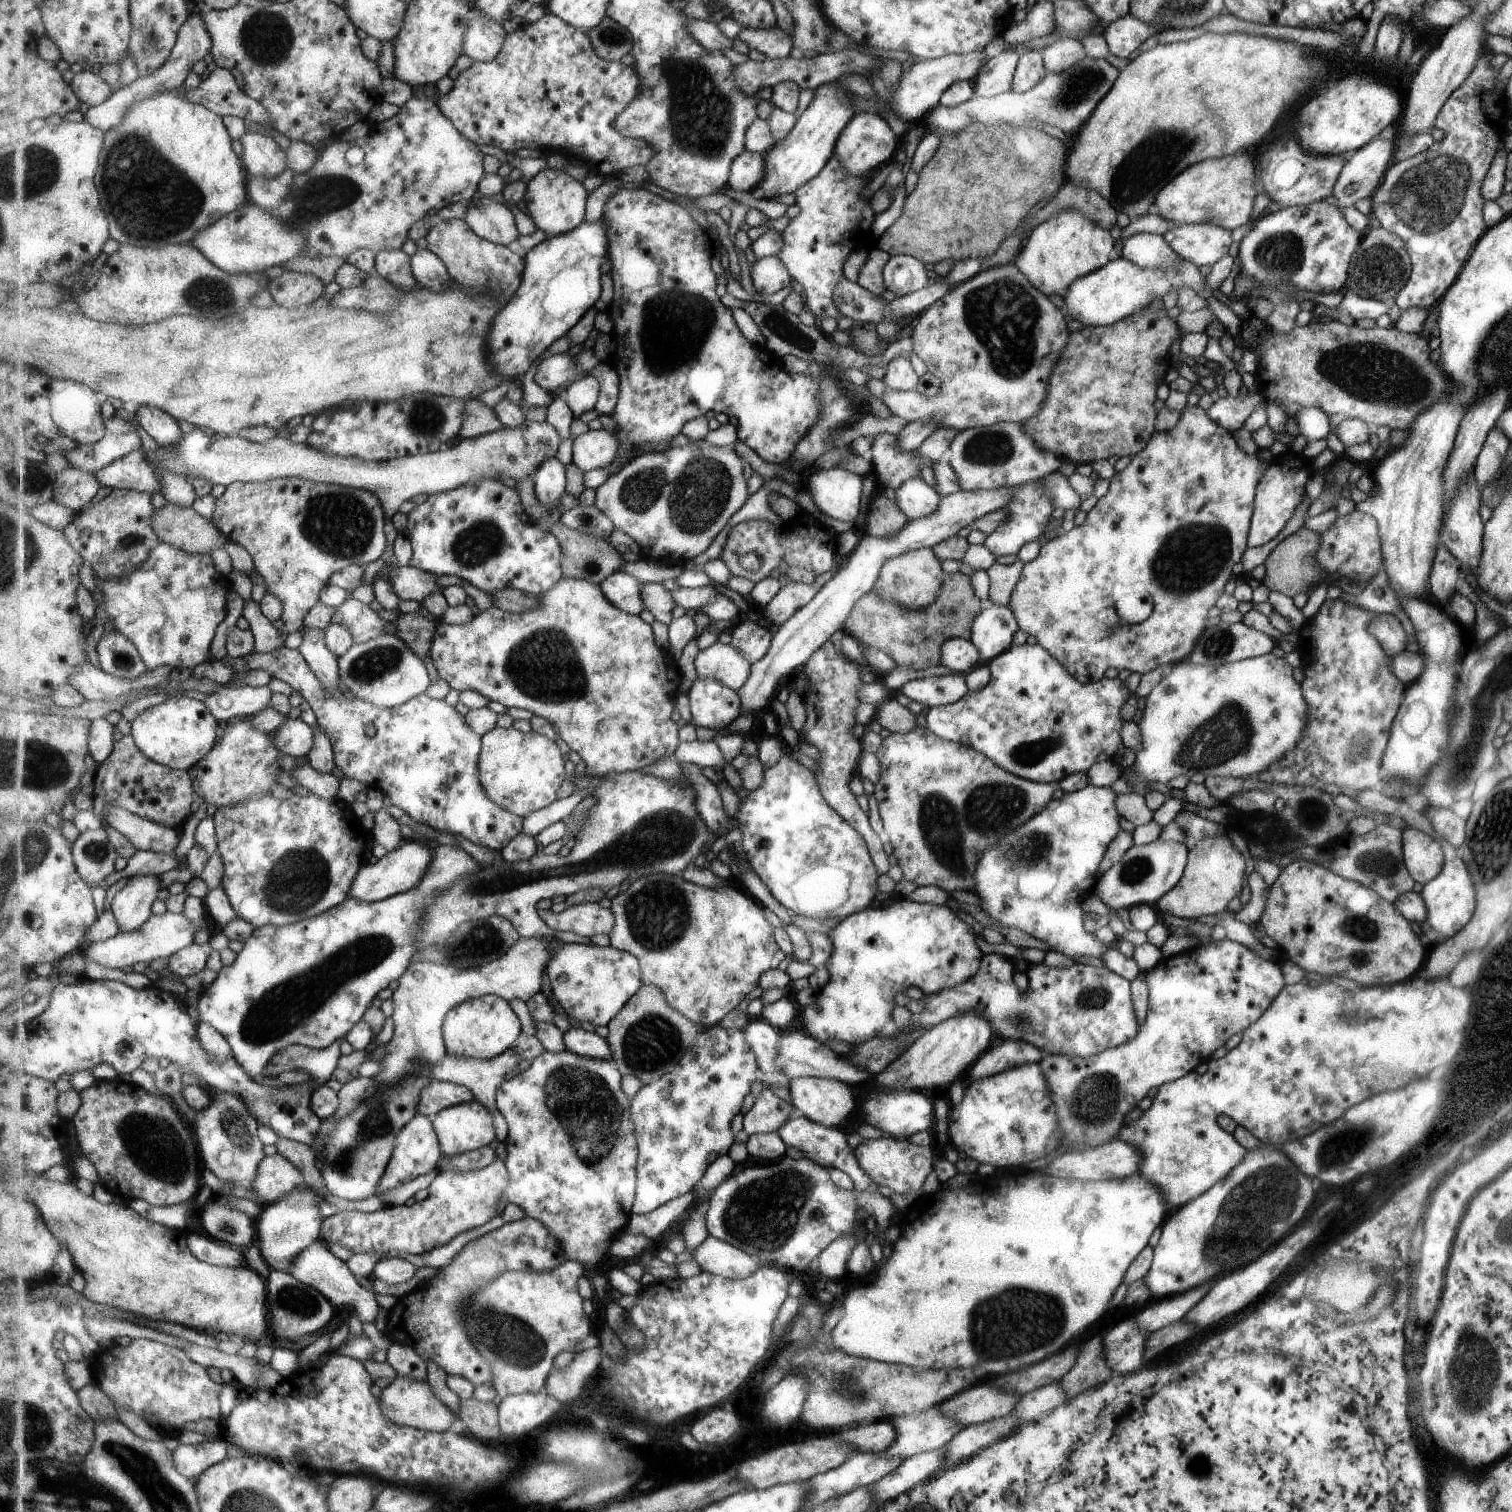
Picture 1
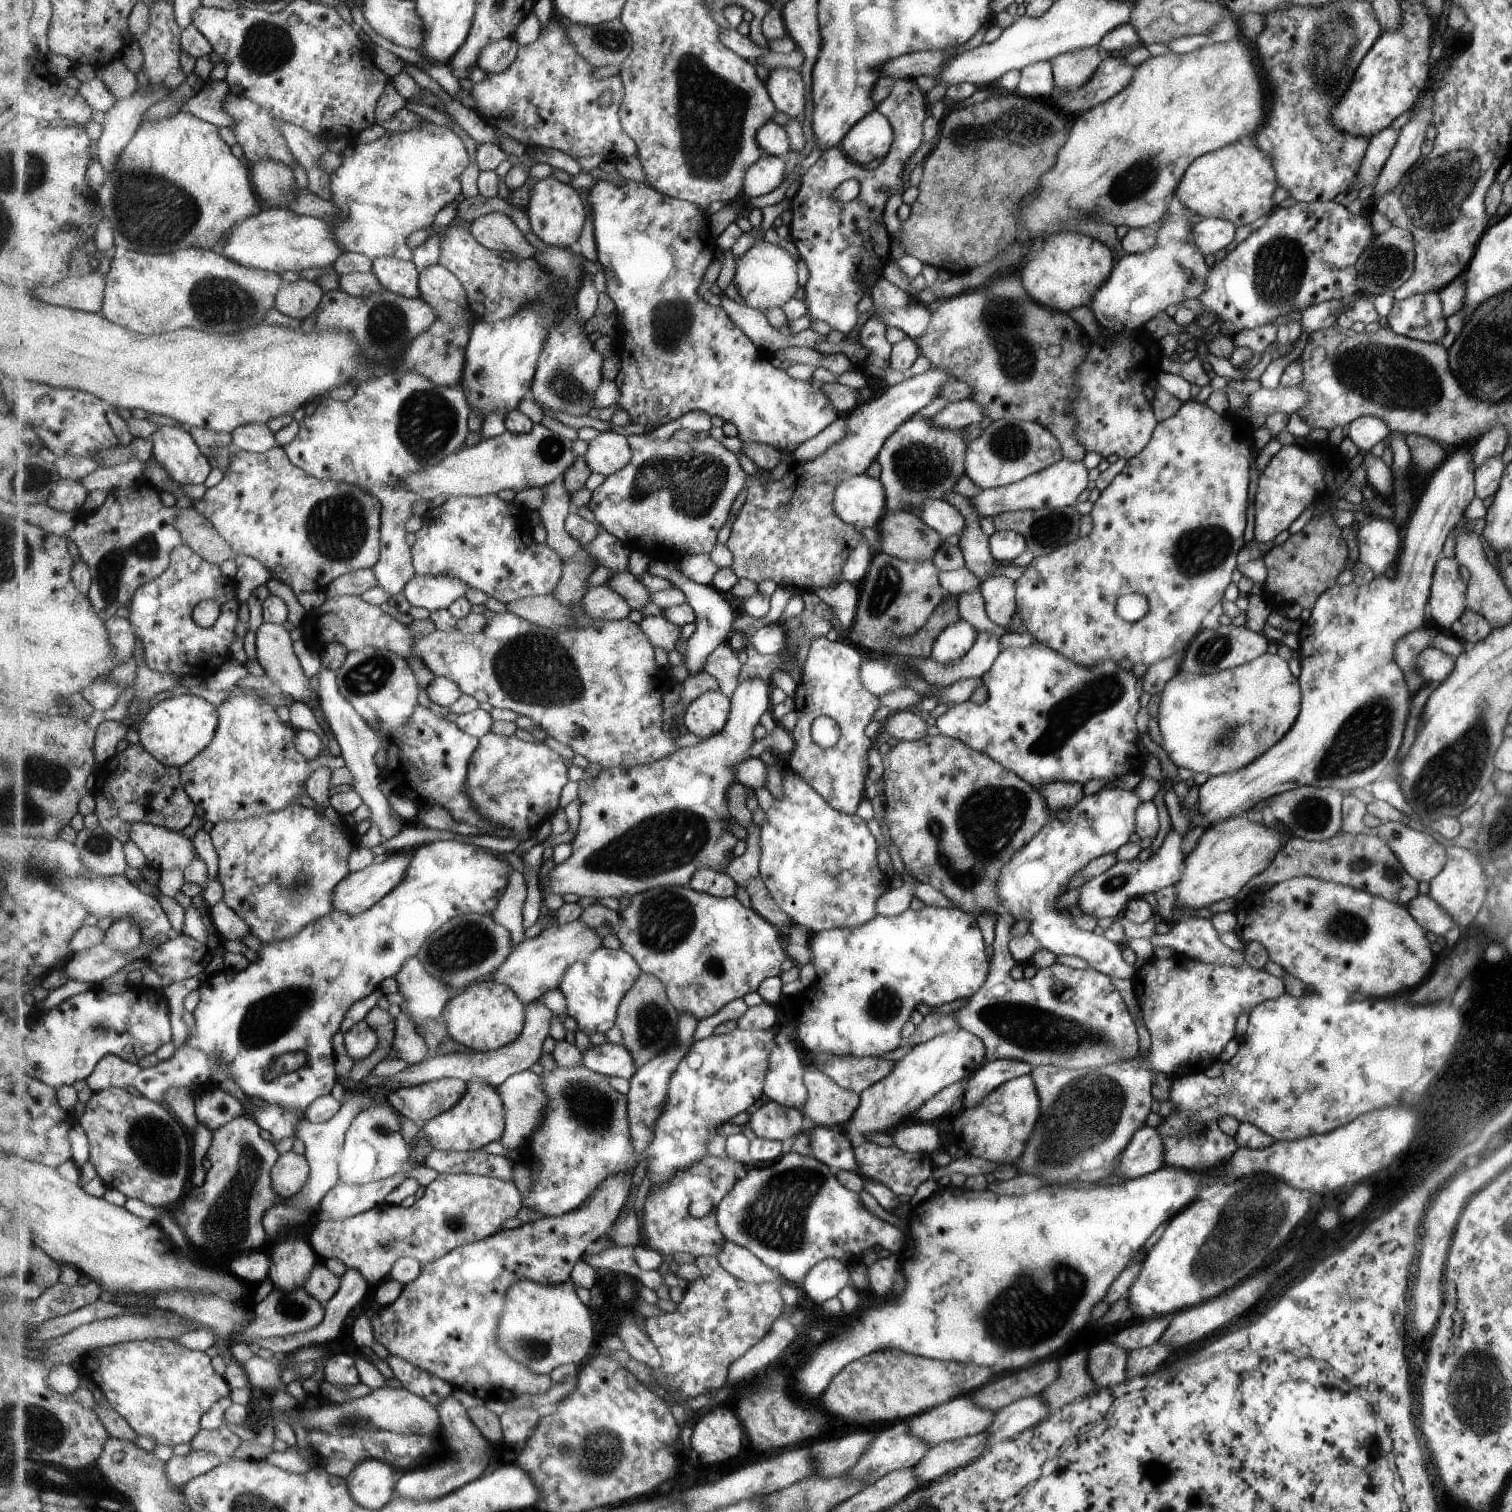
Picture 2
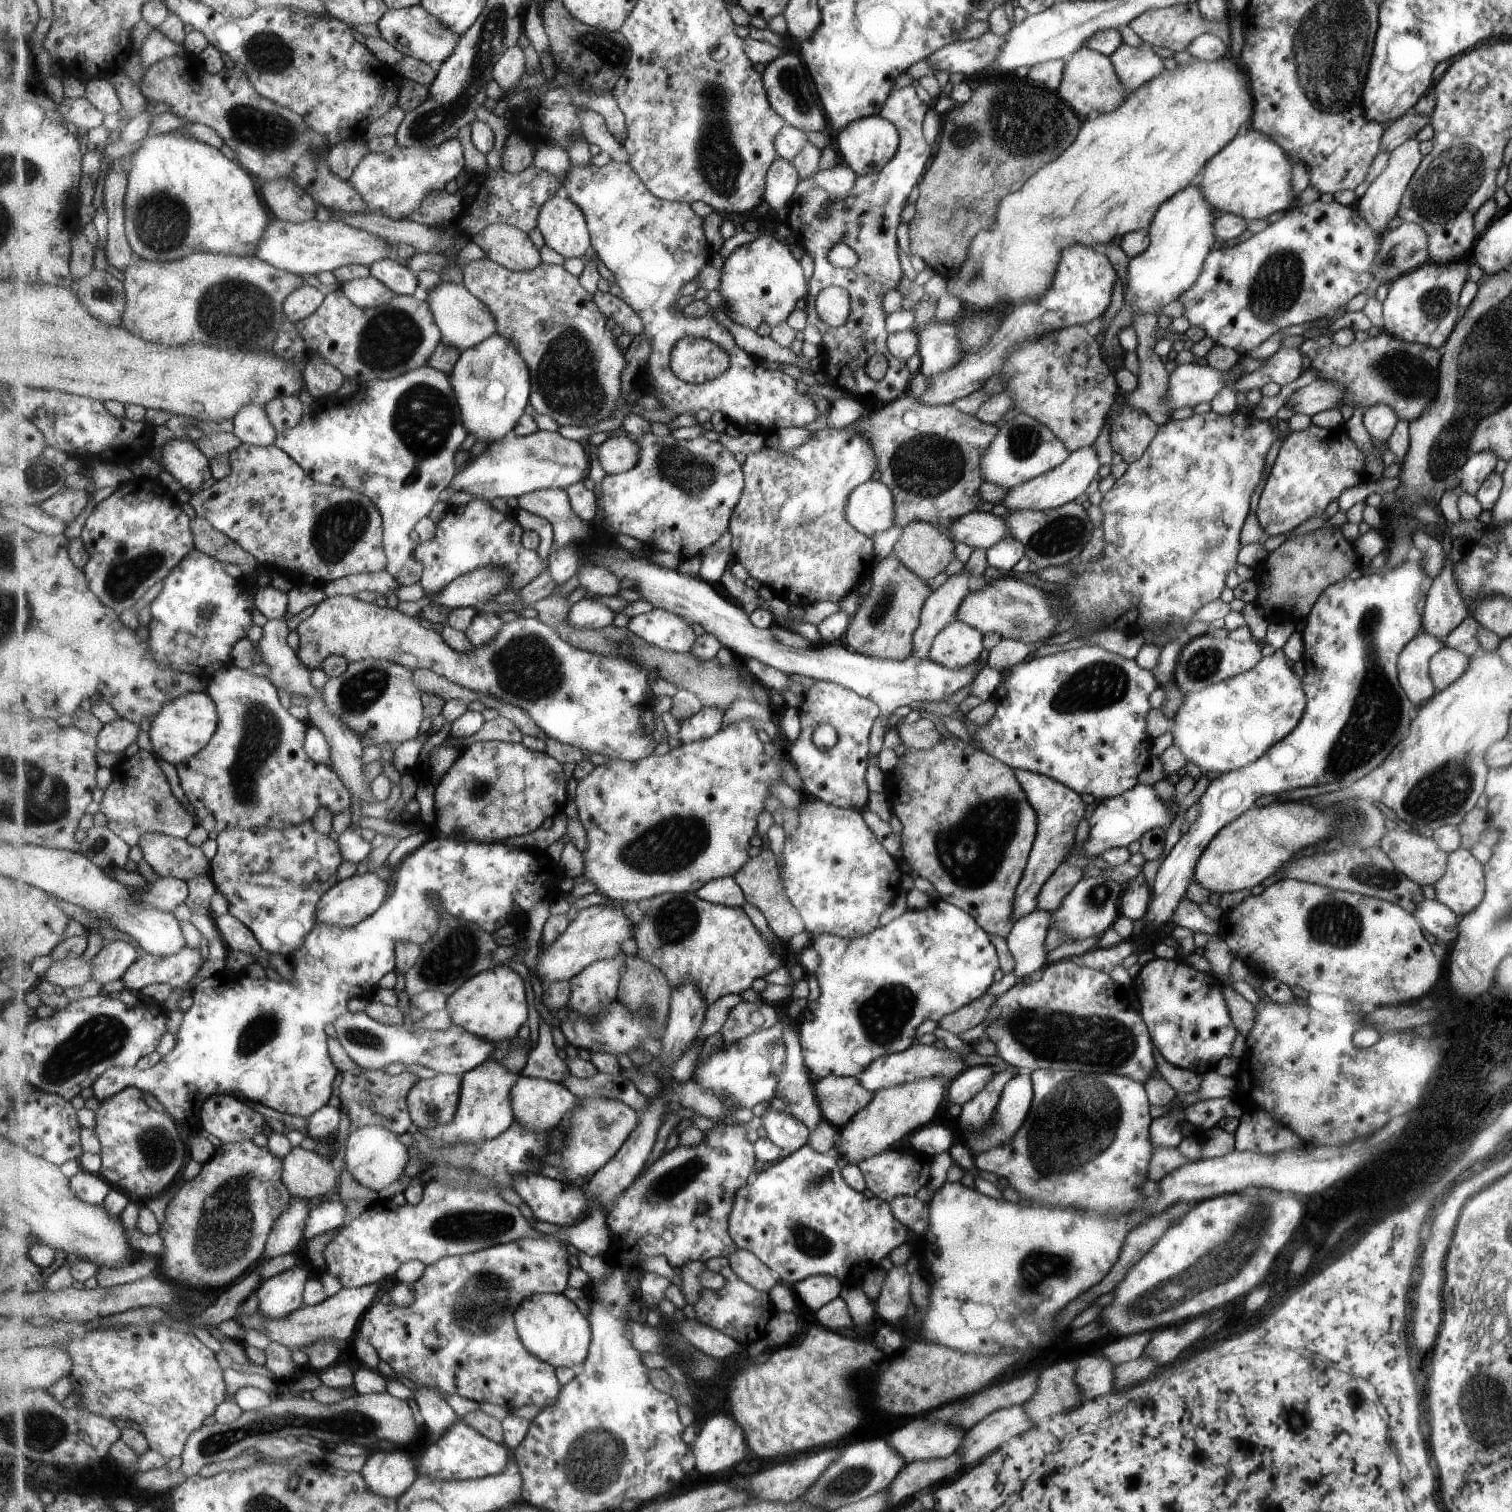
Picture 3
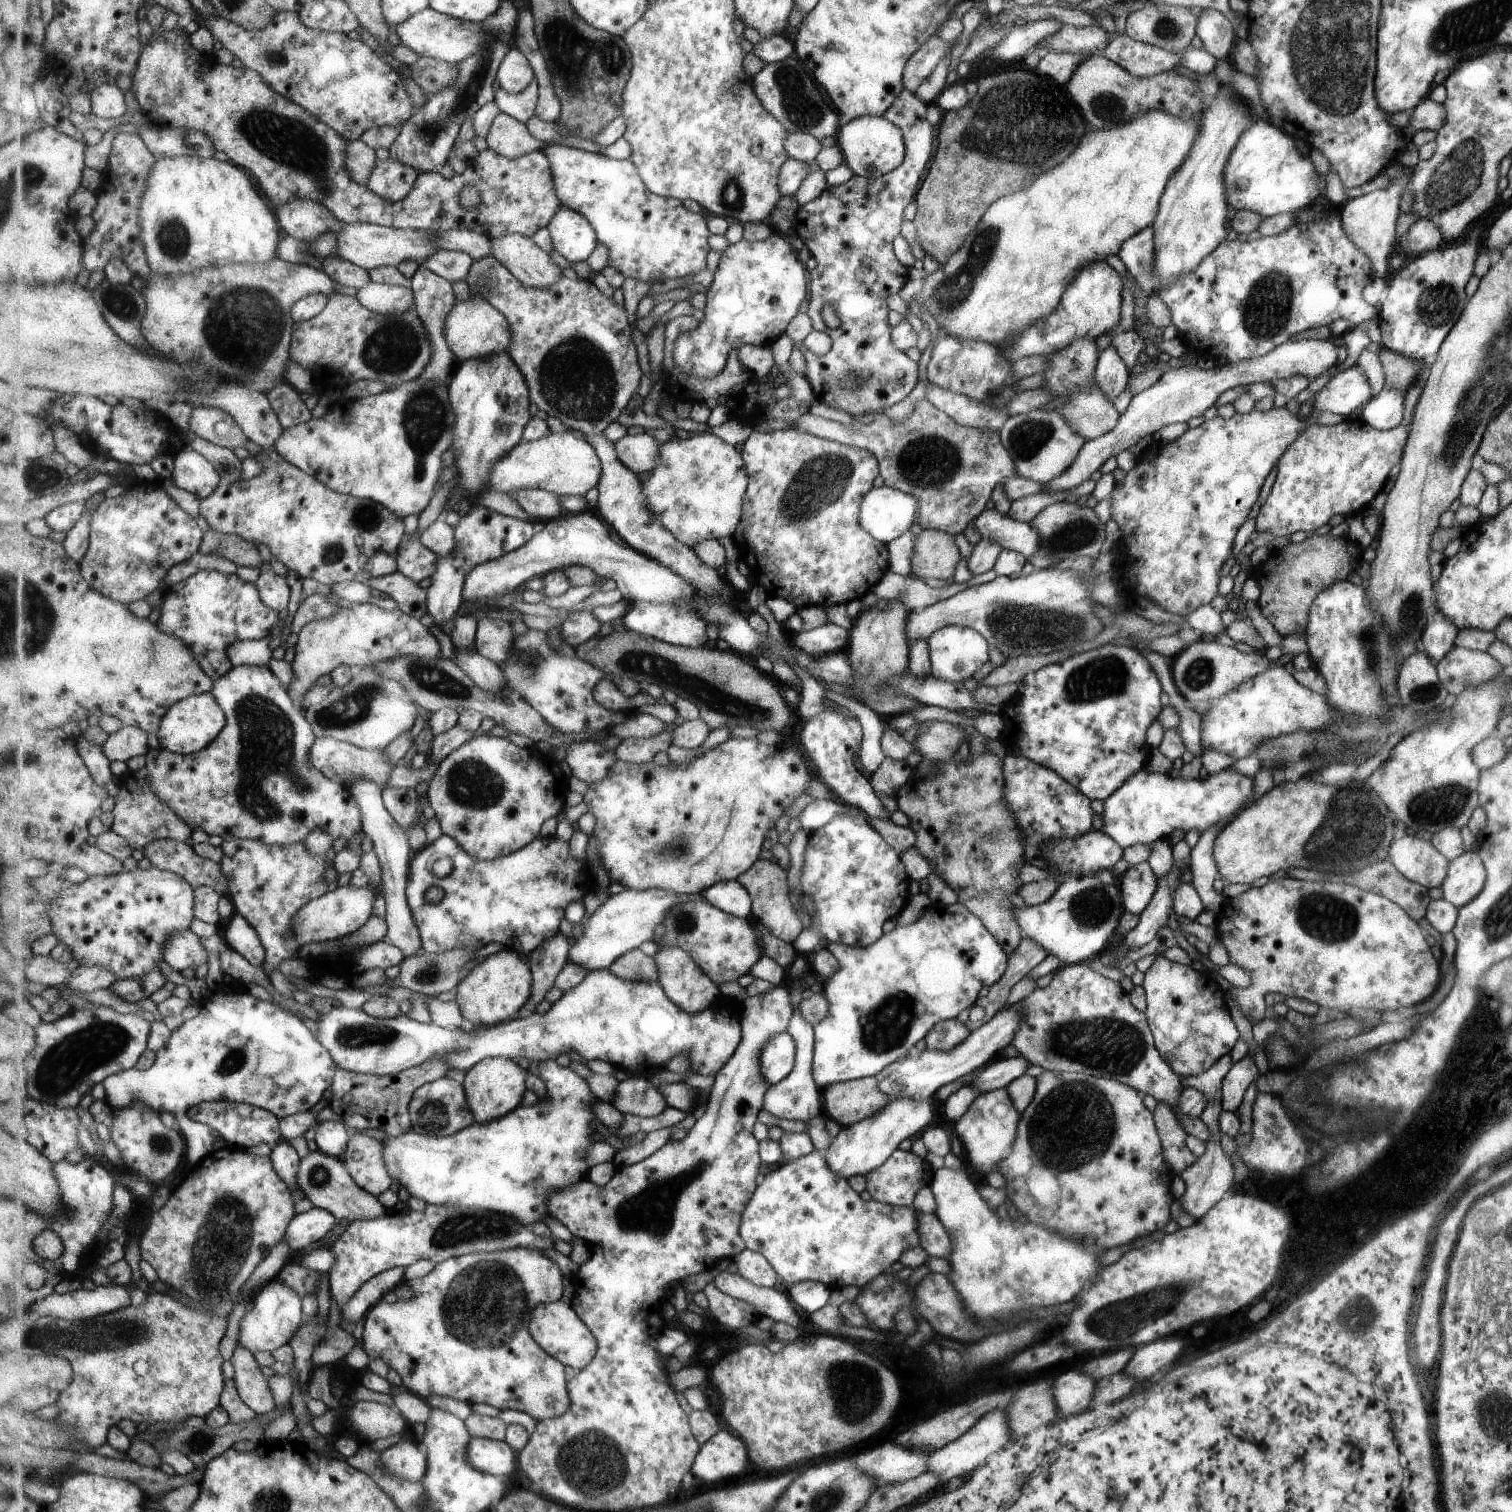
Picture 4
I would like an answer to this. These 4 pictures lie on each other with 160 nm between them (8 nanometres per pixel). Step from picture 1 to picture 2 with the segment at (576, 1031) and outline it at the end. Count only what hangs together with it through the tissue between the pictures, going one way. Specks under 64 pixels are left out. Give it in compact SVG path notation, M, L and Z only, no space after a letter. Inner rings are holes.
M613 1043L589 1044L588 1050L582 1052L584 1056L582 1064L588 1069L610 1077L623 1077L631 1080L640 1068L635 1064L631 1051L627 1049L627 1047L623 1048L622 1045Z

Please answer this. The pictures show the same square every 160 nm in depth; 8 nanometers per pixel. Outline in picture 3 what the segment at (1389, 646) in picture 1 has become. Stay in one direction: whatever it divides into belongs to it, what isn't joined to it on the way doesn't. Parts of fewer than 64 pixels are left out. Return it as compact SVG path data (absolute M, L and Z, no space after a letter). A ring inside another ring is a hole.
M1417 633L1403 647L1397 660L1399 684L1417 707L1427 702L1437 691L1429 678L1428 662L1444 644L1429 633Z

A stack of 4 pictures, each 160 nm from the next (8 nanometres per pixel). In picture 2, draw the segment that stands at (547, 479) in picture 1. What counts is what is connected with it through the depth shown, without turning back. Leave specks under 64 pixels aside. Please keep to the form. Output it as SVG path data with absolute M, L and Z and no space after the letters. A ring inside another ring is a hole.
M564 476L544 487L544 491L546 497L537 514L542 516L543 526L547 532L545 543L557 551L565 562L583 546L566 529L567 517L572 512L572 493L564 485Z

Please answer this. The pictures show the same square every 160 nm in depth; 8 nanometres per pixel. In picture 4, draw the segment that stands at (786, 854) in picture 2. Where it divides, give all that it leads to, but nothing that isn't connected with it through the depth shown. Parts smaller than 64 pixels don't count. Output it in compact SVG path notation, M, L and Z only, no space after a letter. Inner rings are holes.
M839 815L809 836L802 887L813 900L814 918L794 942L795 948L799 954L813 954L821 937L854 947L874 943L881 936L881 924L895 919L909 900L909 880L896 850L867 823Z

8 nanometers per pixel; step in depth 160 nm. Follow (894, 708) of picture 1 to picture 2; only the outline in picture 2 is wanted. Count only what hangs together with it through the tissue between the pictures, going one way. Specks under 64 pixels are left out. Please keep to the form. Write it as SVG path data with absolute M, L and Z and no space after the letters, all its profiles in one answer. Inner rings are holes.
M910 710L891 712L881 723L882 729L897 741L916 741L927 735L924 719Z

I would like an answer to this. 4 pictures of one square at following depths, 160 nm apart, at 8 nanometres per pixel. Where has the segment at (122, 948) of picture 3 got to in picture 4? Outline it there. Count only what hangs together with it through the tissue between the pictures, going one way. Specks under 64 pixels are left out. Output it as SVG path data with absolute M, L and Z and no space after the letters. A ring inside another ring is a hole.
M80 965L72 971L72 976L66 980L65 986L73 989L75 993L93 994L99 988L109 989L117 979L113 973L102 966Z

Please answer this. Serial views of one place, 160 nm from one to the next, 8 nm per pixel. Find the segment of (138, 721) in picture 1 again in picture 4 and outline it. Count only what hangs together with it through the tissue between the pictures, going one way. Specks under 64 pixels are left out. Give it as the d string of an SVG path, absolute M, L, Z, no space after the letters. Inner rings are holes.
M203 693L187 697L174 704L163 717L157 736L161 748L186 755L207 748L221 734L226 724L226 712L219 706L213 693Z

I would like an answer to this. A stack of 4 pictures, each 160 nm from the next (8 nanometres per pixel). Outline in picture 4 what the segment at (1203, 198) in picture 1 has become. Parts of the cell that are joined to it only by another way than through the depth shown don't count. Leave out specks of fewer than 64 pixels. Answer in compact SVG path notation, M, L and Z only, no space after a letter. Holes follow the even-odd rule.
M1258 119L1239 135L1227 157L1223 178L1227 204L1235 211L1243 209L1266 217L1280 212L1296 213L1315 198L1325 201L1325 175L1317 174L1307 155L1295 148L1293 137L1270 121Z

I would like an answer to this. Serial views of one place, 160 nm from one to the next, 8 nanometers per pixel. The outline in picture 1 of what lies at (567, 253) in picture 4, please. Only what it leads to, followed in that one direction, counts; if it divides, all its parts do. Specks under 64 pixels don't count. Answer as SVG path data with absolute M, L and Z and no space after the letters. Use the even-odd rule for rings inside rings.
M545 168L537 173L529 182L526 195L526 212L532 217L537 228L544 231L547 236L557 236L576 229L586 220L590 192L581 182L561 169Z

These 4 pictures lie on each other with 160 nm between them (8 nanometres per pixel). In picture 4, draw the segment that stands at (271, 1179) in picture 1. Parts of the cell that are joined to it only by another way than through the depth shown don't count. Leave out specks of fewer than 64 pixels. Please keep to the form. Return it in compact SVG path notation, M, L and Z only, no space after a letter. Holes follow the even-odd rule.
M319 1148L302 1159L298 1172L298 1186L305 1197L315 1206L336 1216L340 1221L353 1222L359 1219L383 1217L389 1208L379 1198L358 1186L355 1177L343 1158L334 1157Z

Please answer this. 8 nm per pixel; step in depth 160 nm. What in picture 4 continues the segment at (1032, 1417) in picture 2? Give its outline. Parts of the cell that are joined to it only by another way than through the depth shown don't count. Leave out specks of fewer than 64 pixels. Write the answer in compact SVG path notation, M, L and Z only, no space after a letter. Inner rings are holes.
M1002 1409L989 1410L982 1414L973 1426L964 1432L953 1442L939 1447L932 1453L928 1454L925 1472L936 1475L940 1482L947 1482L951 1478L966 1477L971 1474L977 1467L983 1466L986 1459L998 1451L1007 1441L1011 1440L1010 1428L1006 1421L1006 1414Z

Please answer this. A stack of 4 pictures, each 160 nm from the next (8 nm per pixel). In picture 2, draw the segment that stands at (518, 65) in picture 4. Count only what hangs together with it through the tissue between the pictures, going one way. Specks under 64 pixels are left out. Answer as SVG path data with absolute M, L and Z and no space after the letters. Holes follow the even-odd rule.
M506 38L489 43L482 50L478 67L486 73L503 72L515 62L521 47L520 42L515 38Z

